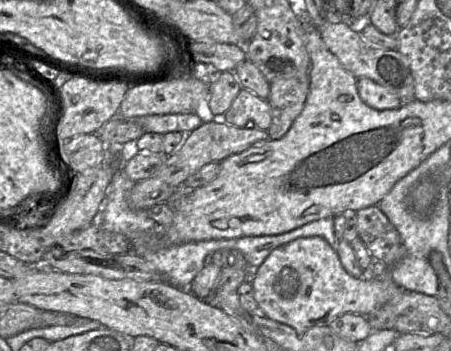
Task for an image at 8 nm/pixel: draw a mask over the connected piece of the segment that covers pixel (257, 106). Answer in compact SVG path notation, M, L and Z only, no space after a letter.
M242 88L222 118L229 125L253 126L267 132L272 122L271 107L266 99Z

